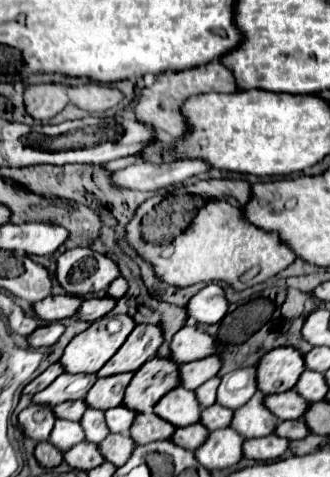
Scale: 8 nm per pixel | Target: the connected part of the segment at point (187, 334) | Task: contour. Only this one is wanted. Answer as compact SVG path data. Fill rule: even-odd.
M189 324L175 332L175 336L169 342L169 348L171 348L169 360L177 364L207 358L221 350L221 346L217 344L217 340L213 340L211 334L205 334L197 326L189 326Z

